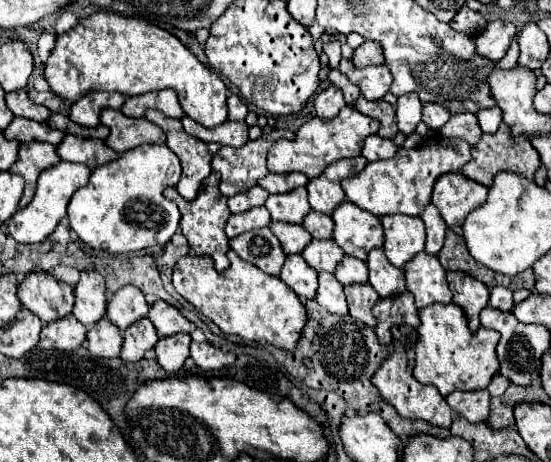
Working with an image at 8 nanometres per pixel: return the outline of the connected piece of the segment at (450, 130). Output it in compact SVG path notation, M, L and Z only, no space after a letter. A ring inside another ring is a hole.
M466 112L466 114L460 114L460 116L452 116L448 120L448 124L438 132L442 138L462 138L462 140L468 140L470 146L478 144L480 136L482 136L482 130L478 126L478 120L474 114Z

